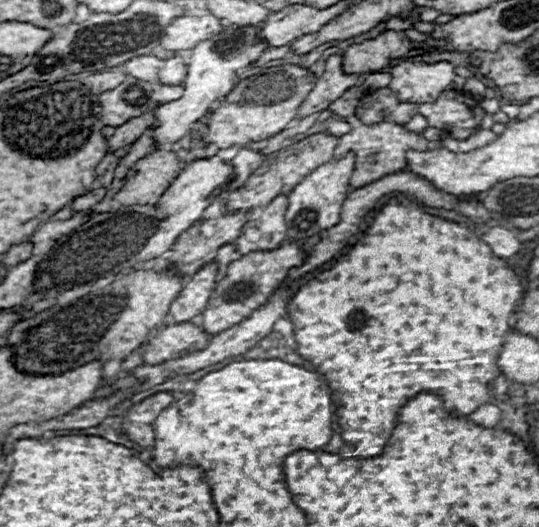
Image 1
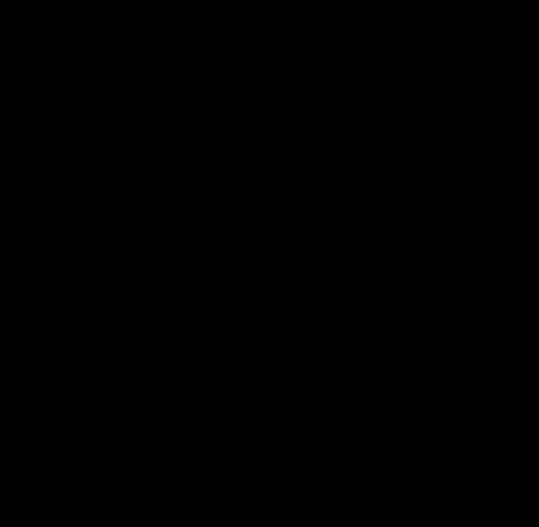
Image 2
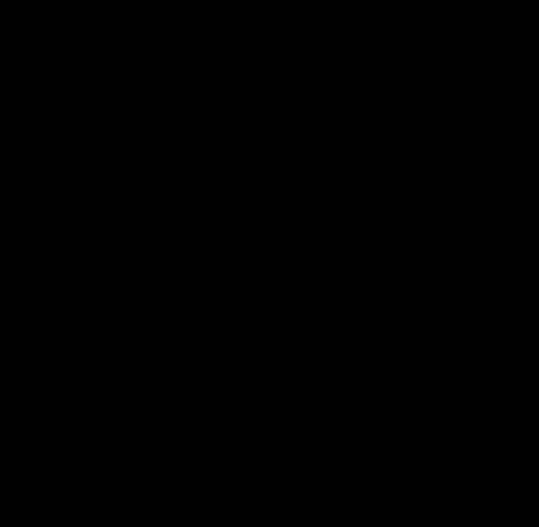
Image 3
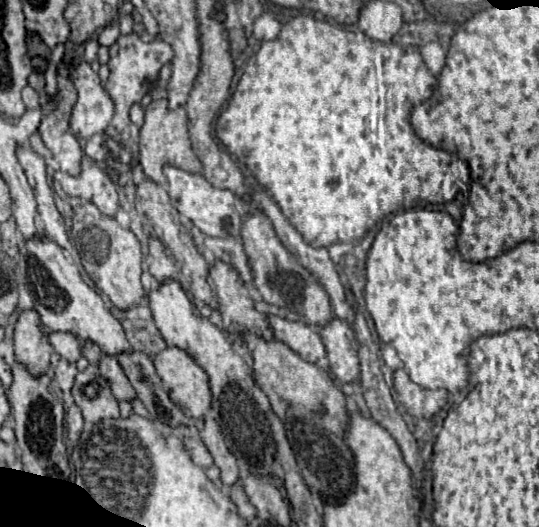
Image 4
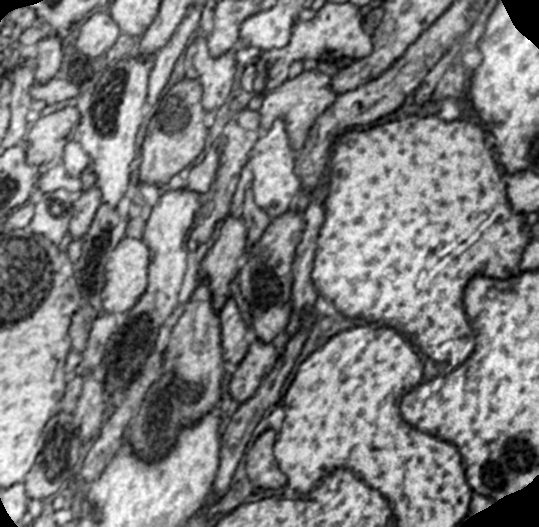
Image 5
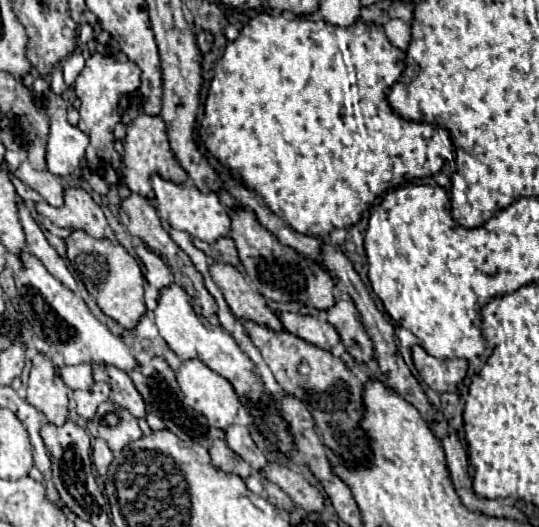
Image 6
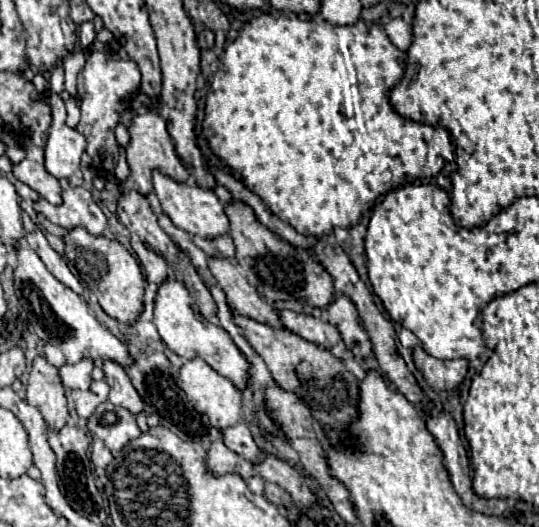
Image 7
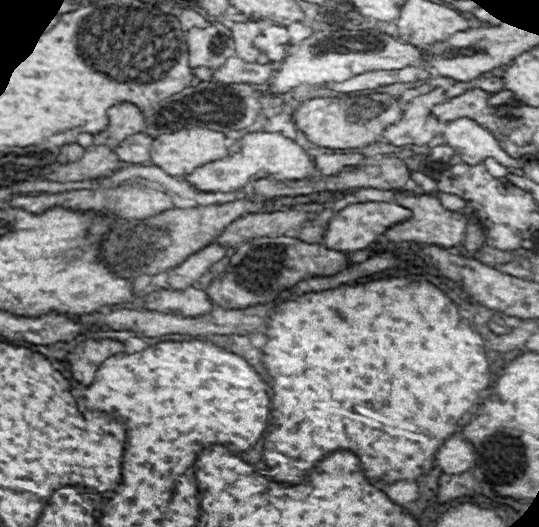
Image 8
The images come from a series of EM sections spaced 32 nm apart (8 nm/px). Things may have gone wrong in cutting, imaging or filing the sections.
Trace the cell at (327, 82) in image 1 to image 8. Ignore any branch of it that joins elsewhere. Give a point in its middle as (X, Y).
(415, 125)

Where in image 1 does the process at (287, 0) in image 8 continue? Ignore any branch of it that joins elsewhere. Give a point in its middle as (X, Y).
(186, 32)

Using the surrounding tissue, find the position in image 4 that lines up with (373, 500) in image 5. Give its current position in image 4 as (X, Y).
(517, 338)

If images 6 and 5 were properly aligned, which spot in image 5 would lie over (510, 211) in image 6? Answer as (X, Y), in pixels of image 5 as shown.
(437, 443)

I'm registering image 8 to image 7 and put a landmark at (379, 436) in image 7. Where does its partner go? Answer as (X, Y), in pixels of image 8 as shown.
(65, 271)

